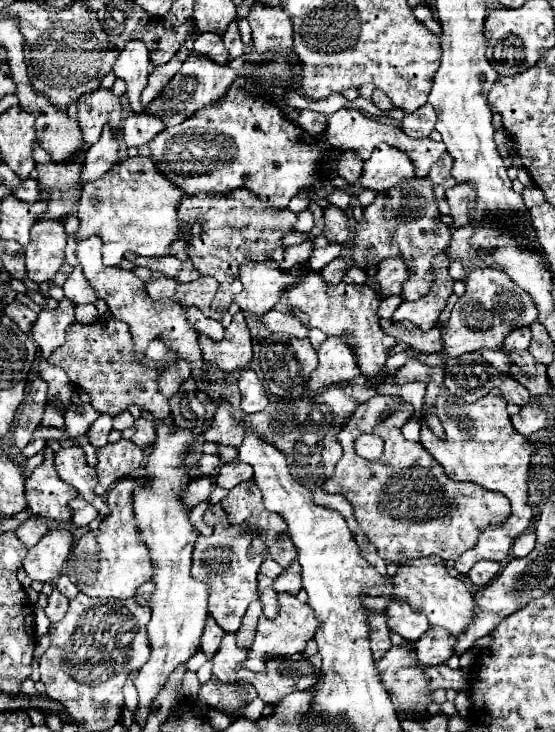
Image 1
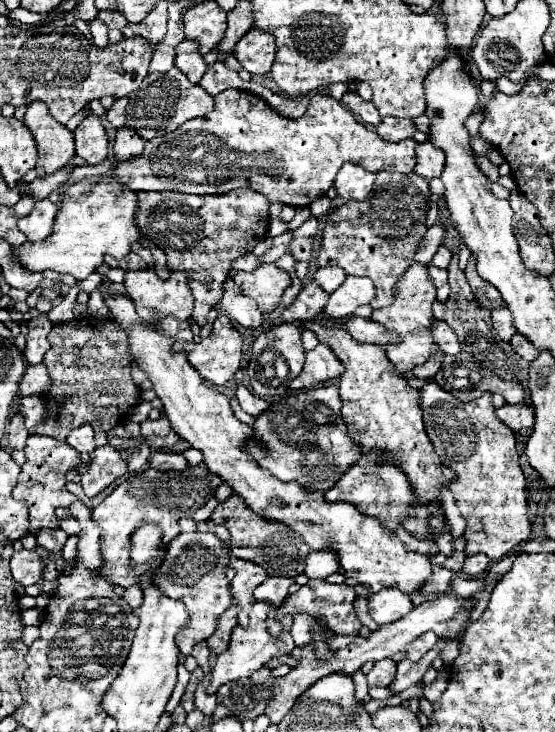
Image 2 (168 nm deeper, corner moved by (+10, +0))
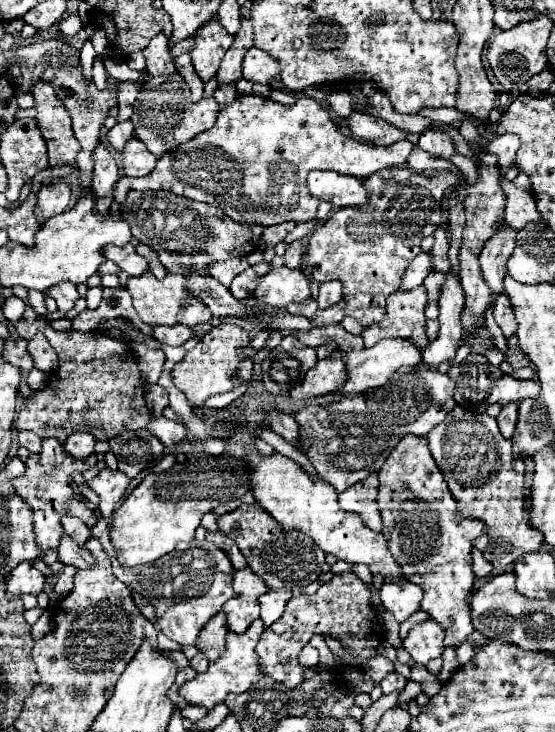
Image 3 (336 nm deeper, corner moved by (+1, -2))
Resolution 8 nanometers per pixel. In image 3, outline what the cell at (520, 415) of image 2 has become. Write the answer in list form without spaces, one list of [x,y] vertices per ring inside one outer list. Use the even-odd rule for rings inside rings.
[[[507,403],[501,413],[497,415],[497,425],[499,425],[499,431],[505,439],[511,439],[513,431],[515,431],[515,425],[517,425],[517,403]]]

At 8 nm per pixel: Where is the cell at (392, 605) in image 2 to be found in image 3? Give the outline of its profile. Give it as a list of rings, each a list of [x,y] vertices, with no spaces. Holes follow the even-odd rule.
[[[385,581],[381,587],[383,607],[393,613],[399,623],[409,619],[419,609],[421,597],[423,591],[419,589],[419,585],[409,581]]]

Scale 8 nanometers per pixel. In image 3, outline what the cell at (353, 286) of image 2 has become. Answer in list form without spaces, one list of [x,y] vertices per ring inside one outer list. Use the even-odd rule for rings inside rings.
[[[341,301],[341,303],[337,303],[337,305],[333,305],[333,307],[325,309],[325,311],[315,313],[315,317],[311,321],[315,321],[315,325],[321,325],[321,327],[335,325],[335,323],[339,323],[343,319],[343,307],[345,307],[345,303]]]

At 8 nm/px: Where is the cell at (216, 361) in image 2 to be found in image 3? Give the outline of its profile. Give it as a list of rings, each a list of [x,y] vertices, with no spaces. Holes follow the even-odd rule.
[[[221,323],[211,329],[211,333],[207,333],[191,351],[187,351],[185,359],[173,367],[173,383],[181,393],[185,393],[191,409],[199,409],[207,397],[227,393],[251,379],[255,351],[251,353],[249,347],[251,341],[245,329],[231,323]]]

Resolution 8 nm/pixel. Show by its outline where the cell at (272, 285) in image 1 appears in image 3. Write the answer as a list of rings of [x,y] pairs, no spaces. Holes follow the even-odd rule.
[[[287,267],[271,269],[265,277],[261,277],[261,283],[253,293],[253,299],[257,303],[271,305],[277,309],[283,309],[287,303],[301,303],[309,297],[311,289],[305,273],[301,269]]]

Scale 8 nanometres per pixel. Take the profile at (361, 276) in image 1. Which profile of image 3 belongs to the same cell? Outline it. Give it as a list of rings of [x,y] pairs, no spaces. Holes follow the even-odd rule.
[[[325,281],[319,287],[319,297],[317,297],[317,305],[319,309],[327,309],[333,307],[335,303],[339,303],[343,297],[341,293],[341,283],[339,281]]]

